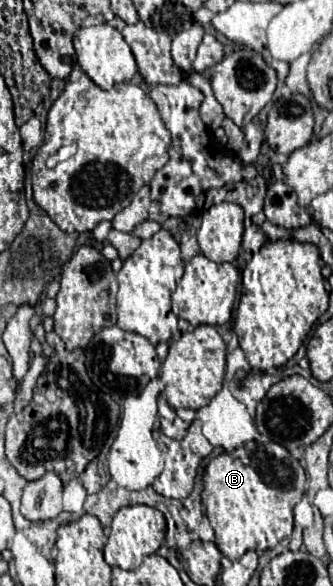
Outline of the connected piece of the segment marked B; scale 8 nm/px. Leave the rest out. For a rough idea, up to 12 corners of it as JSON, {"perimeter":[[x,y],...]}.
{"perimeter":[[276,442],[206,464],[202,504],[232,562],[290,536],[304,468]]}

